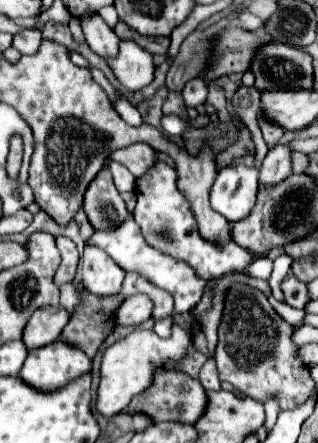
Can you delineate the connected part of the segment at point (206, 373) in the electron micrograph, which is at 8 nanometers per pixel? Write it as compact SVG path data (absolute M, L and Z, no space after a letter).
M209 358L209 360L205 362L205 366L201 368L199 382L201 382L207 390L219 390L219 372L217 372L217 366L215 366L215 360L213 360L213 358Z

